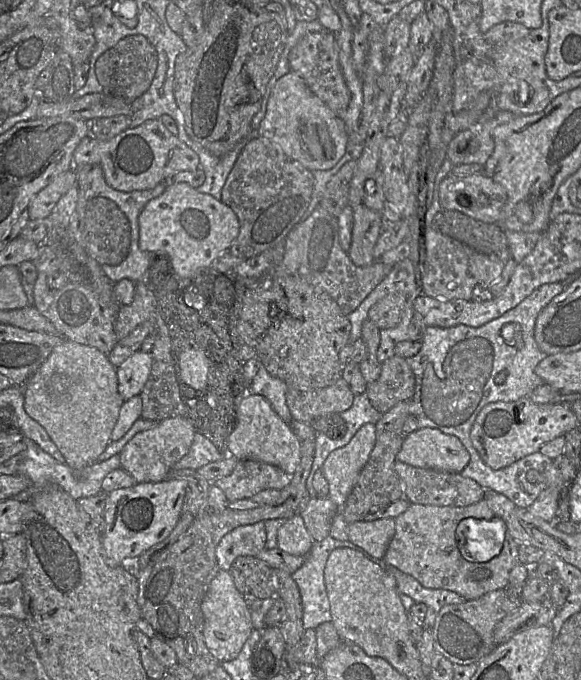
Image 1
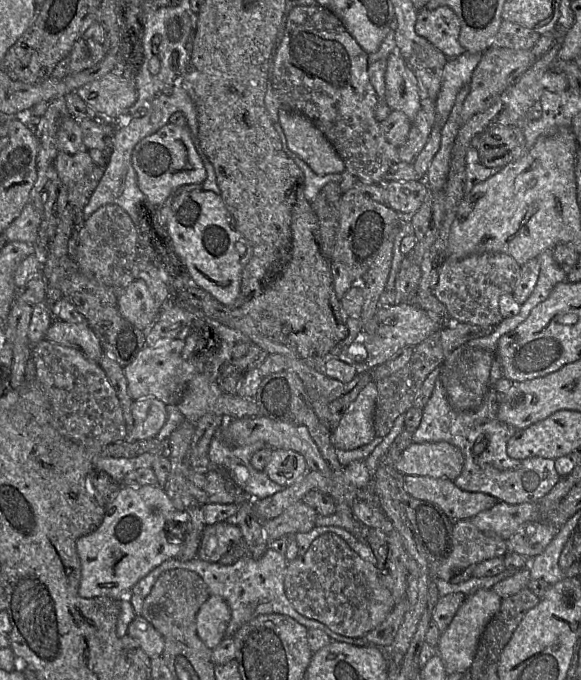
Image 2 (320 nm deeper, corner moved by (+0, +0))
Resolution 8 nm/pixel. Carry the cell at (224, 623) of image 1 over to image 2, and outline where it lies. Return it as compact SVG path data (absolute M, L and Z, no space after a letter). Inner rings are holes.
M211 595L198 611L197 634L211 650L225 638L230 618L229 605L222 597L216 595Z

